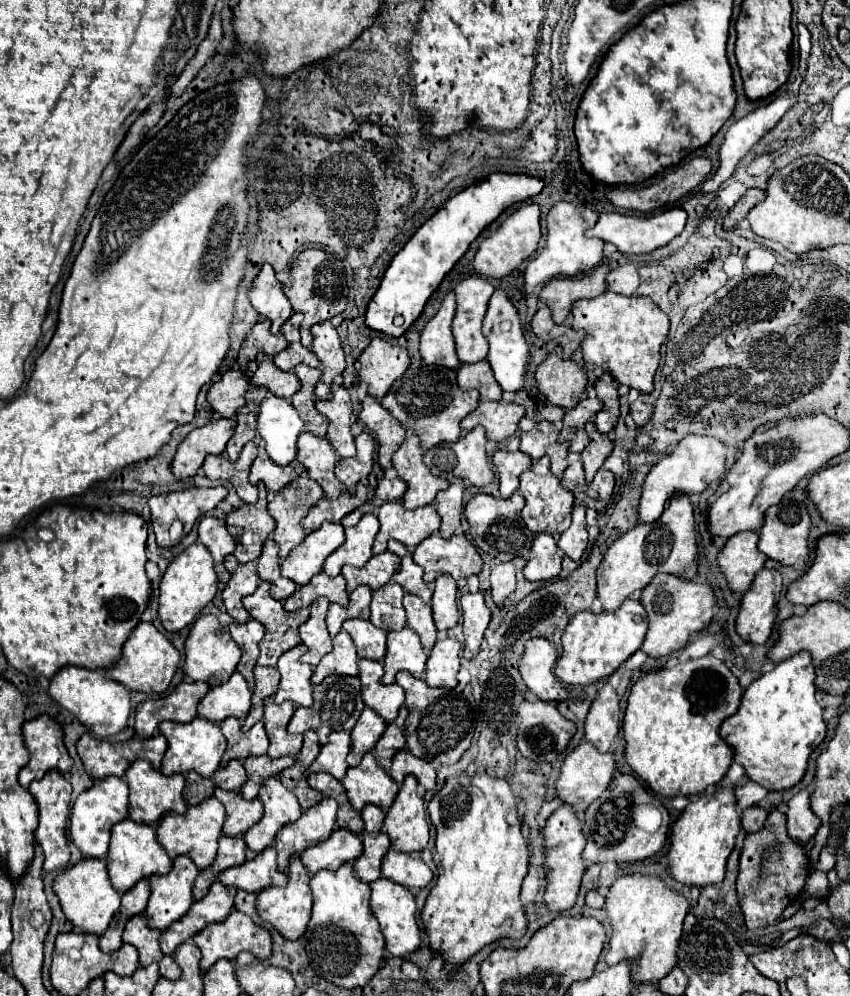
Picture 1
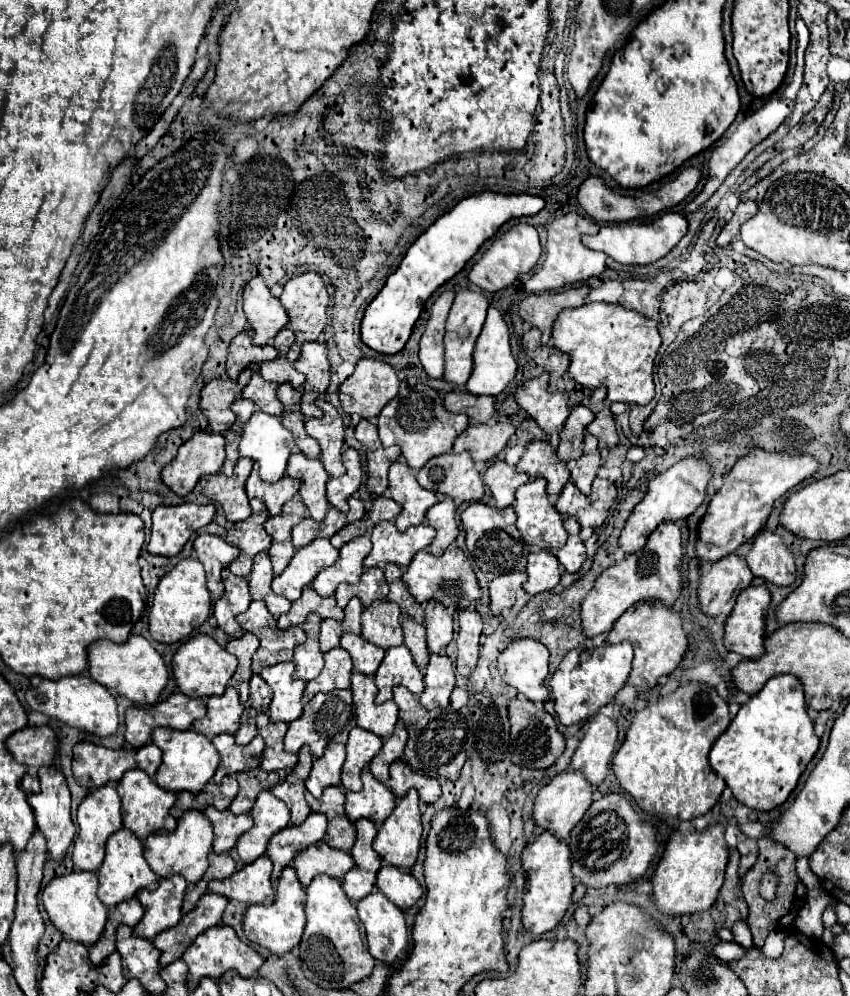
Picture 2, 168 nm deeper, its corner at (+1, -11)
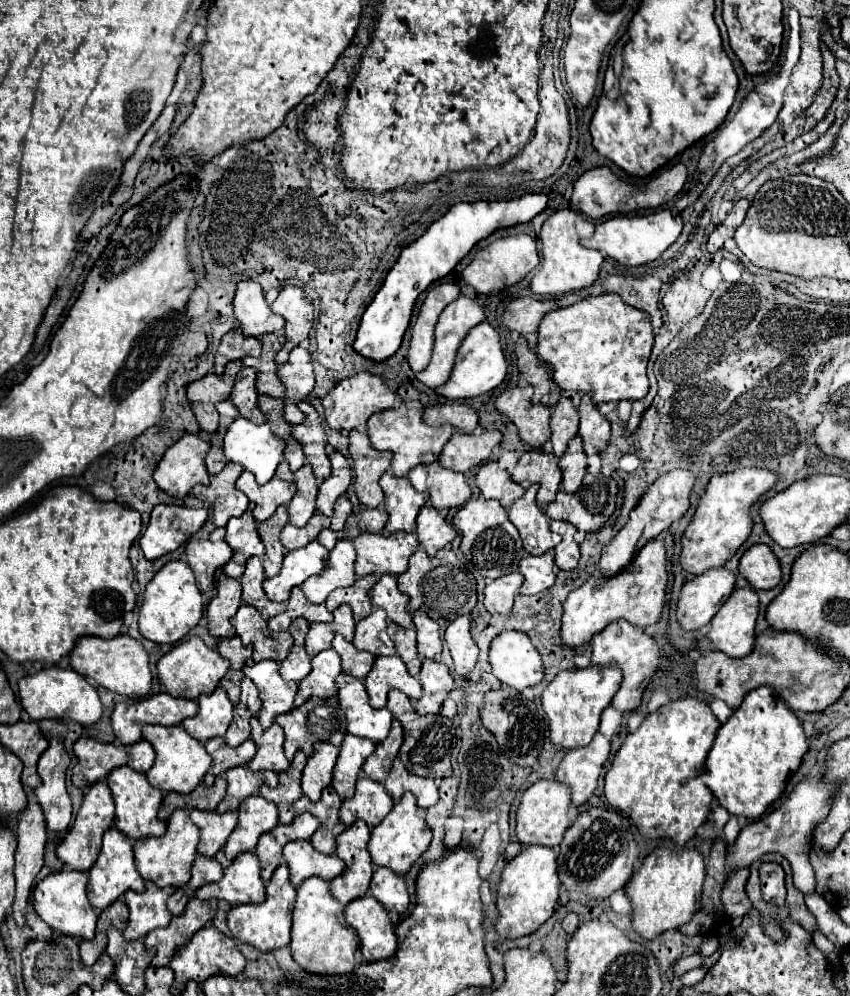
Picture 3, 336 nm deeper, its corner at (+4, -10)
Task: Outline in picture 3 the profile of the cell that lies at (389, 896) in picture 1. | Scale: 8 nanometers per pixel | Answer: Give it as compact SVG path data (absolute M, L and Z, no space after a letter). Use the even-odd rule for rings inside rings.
M371 895L359 897L345 907L345 921L355 929L363 957L381 961L395 955L397 937L383 905Z

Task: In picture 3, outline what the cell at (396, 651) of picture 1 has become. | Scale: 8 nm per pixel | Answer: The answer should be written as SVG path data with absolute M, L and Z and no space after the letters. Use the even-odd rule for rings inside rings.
M377 657L373 669L365 677L365 689L373 709L383 709L387 705L387 693L391 689L403 691L409 699L417 701L421 697L421 685L405 669L401 657Z

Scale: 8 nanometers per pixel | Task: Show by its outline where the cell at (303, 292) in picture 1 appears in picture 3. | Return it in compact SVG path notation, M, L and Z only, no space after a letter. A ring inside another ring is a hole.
M285 287L271 305L271 309L273 313L283 315L287 321L287 343L275 355L275 363L281 365L287 361L289 351L309 337L313 325L313 305L305 301L301 287Z

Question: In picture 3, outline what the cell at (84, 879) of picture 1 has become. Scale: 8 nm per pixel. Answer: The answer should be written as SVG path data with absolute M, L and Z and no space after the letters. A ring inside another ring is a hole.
M63 869L59 873L51 873L35 885L31 901L33 901L35 913L51 929L61 931L63 935L69 935L75 939L93 939L97 911L91 907L91 903L87 899L87 873L73 871L73 869Z

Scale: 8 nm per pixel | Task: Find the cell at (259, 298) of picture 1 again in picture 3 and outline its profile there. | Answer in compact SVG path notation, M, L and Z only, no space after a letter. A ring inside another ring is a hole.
M241 281L233 299L233 313L241 323L245 335L261 337L265 333L281 335L285 319L275 315L265 301L261 285L255 281Z

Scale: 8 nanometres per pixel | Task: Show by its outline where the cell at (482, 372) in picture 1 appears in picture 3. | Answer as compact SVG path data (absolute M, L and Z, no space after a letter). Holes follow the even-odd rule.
M445 403L439 407L427 407L423 411L423 419L429 425L443 425L449 423L457 429L461 429L463 433L471 433L477 427L477 413L463 405L463 403Z

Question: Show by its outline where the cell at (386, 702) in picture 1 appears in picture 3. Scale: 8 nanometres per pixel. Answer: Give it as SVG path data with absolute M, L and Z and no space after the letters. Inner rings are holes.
M351 675L337 677L337 701L345 711L347 733L381 743L391 729L393 715L389 709L373 709L369 705L363 681Z

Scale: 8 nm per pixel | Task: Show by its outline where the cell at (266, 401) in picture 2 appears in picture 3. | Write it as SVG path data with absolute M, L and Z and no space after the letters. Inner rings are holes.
M243 367L237 373L235 387L231 391L231 403L237 407L239 415L253 419L253 423L265 423L265 415L257 407L257 389L255 389L255 369Z

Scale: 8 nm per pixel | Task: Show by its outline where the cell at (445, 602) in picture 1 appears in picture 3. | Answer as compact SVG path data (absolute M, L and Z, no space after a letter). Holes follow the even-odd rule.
M423 611L413 613L413 623L417 631L417 651L421 657L437 659L441 655L441 637L439 637L439 625L429 619Z

